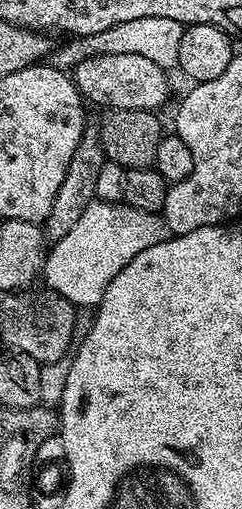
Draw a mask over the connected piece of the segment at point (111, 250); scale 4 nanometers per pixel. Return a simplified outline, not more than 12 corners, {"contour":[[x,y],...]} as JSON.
{"contour":[[96,198],[52,243],[46,287],[94,309],[169,231],[160,213]]}

